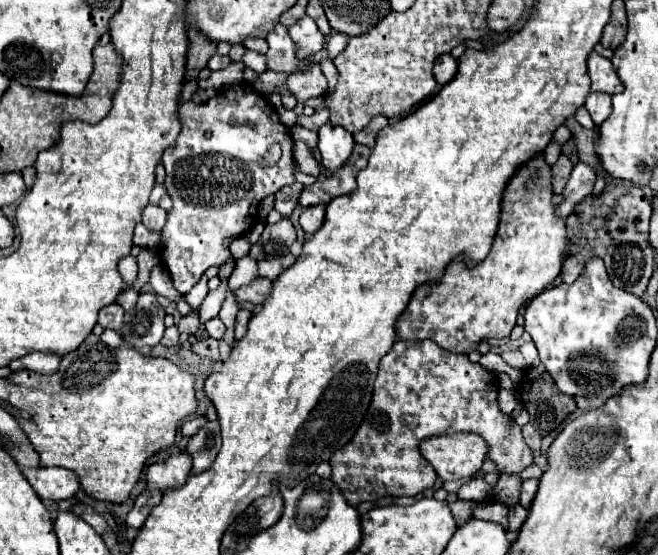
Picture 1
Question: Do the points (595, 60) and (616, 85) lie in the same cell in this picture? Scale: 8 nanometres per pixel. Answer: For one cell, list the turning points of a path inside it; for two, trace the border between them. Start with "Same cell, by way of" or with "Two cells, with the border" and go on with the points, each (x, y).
Same cell, by way of (593, 71)

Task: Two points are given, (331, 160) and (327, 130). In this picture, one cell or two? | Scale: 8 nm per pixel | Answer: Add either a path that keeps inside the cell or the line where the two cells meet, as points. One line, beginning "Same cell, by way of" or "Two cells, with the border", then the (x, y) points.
Same cell, by way of (329, 145)

